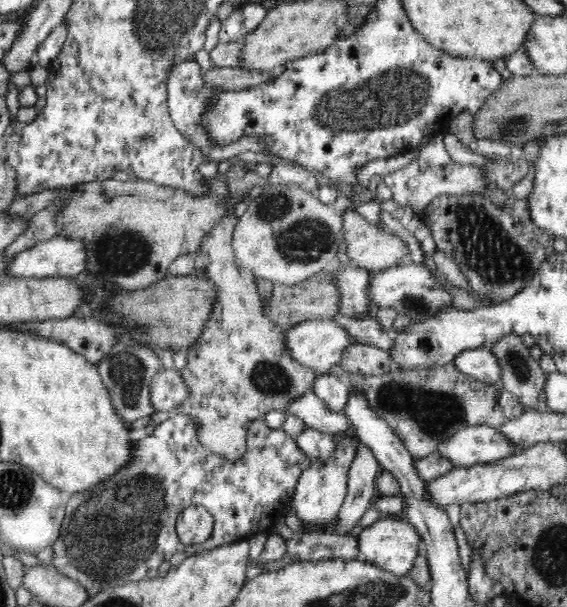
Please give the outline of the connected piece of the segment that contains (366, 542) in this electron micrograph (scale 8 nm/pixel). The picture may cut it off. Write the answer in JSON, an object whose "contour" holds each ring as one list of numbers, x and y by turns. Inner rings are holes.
{"contour":[[380,517,373,524,363,529,358,529,358,542,360,543,360,557,363,562,392,573,394,577,406,577,423,554,422,539,416,532,416,528,405,518]]}

